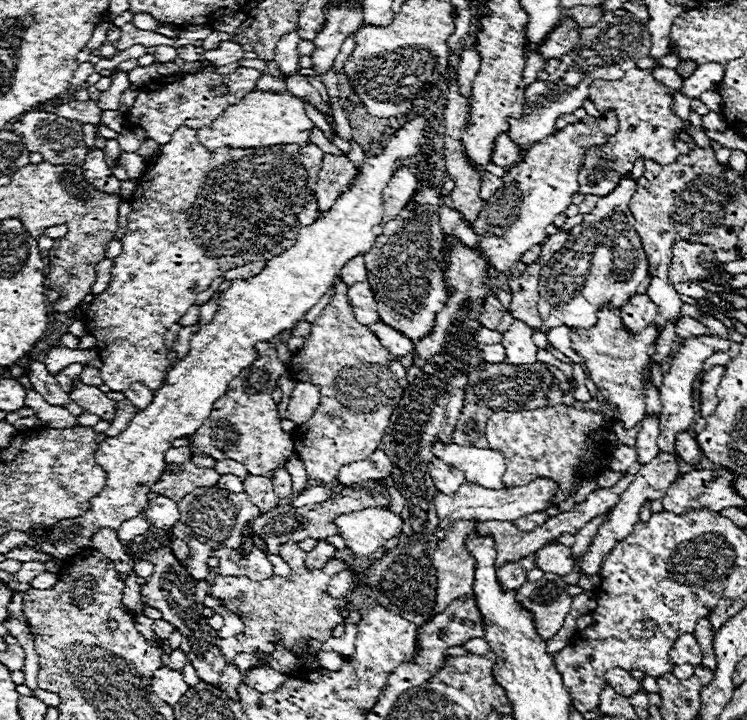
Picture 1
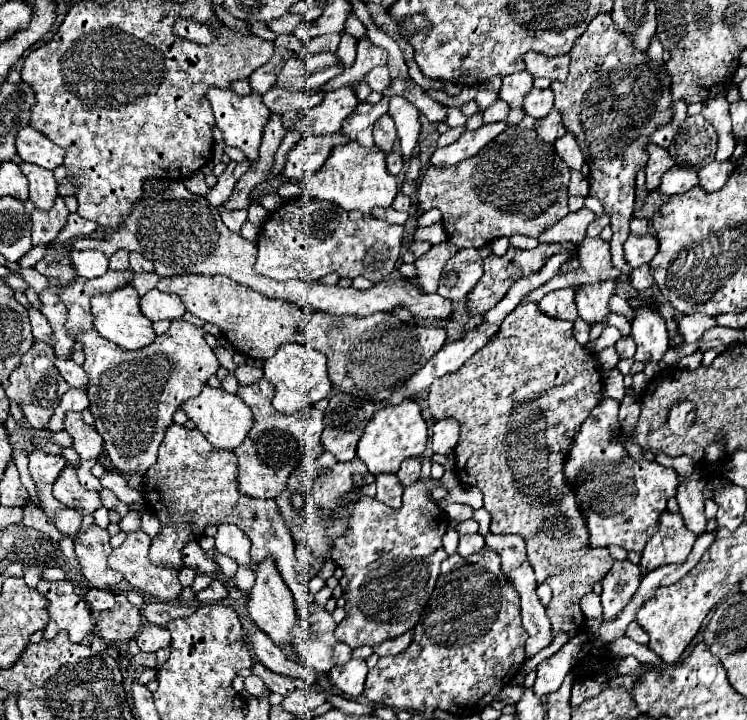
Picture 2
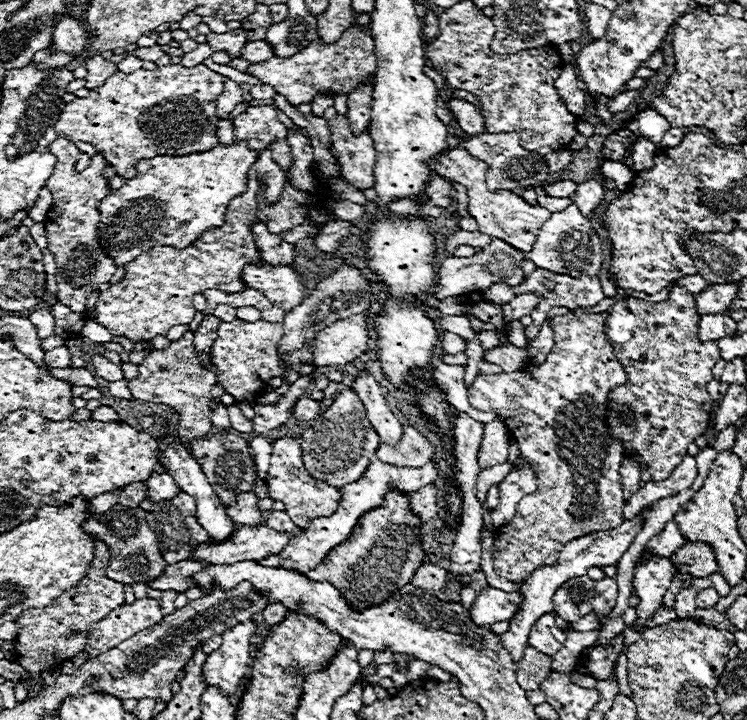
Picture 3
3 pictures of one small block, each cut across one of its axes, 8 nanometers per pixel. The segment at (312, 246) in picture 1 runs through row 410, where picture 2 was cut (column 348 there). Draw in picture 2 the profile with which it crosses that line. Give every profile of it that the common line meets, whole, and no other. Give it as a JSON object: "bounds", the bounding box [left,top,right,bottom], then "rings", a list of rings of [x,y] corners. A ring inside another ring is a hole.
{"bounds":[308,140,398,212],"rings":[[[348,140],[344,146],[336,146],[336,150],[332,150],[324,166],[320,166],[308,184],[310,196],[334,202],[344,210],[360,212],[370,212],[374,206],[392,206],[392,200],[398,194],[396,178],[386,170],[386,152],[378,146],[364,148],[356,140]]]}

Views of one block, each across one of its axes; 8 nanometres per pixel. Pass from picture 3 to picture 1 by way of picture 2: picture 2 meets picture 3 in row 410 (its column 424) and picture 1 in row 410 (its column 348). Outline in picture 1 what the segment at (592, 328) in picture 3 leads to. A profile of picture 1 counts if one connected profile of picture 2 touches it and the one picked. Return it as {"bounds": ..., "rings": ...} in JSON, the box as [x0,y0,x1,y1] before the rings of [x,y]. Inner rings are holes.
{"bounds":[486,306,658,506],"rings":[[[602,306],[594,328],[572,328],[572,350],[584,360],[586,372],[596,386],[596,396],[588,402],[574,402],[572,406],[540,406],[534,410],[506,412],[498,410],[486,424],[486,438],[490,448],[500,450],[506,458],[506,472],[502,482],[506,488],[526,486],[536,478],[550,478],[558,484],[552,506],[558,506],[570,496],[576,476],[600,476],[604,472],[604,460],[610,456],[608,424],[620,420],[626,430],[640,424],[646,414],[644,380],[650,362],[648,348],[658,340],[658,326],[648,324],[642,332],[632,334],[620,318],[620,310]]]}

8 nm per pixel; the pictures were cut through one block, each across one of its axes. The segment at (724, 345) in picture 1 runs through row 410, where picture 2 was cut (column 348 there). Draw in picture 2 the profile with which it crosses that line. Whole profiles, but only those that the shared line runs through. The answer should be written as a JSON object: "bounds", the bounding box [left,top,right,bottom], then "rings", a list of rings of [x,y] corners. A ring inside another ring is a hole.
{"bounds":[328,658,368,698],"rings":[[[352,658],[350,662],[346,662],[344,666],[334,666],[328,672],[328,678],[332,680],[334,686],[338,686],[344,694],[358,698],[364,692],[364,682],[366,682],[366,674],[368,674],[368,666],[364,660]]]}

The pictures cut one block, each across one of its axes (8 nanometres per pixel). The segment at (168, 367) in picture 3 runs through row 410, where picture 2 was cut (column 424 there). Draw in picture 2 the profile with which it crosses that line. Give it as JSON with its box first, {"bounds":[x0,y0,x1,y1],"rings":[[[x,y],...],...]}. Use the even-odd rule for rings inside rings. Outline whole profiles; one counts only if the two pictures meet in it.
{"bounds":[420,128,570,248],"rings":[[[506,128],[490,144],[484,146],[474,158],[460,162],[454,168],[430,166],[420,182],[420,210],[438,208],[442,212],[442,224],[448,240],[456,248],[482,248],[500,236],[530,236],[538,238],[548,226],[560,222],[568,210],[568,184],[570,168],[558,158],[554,144],[544,142],[536,130],[528,128]]]}

